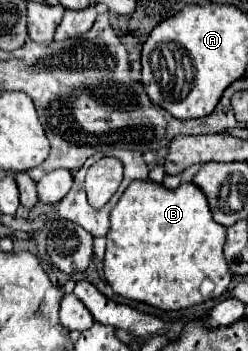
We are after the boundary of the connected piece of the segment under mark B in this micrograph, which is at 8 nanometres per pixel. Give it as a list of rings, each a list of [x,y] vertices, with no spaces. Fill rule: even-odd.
[[[149,179],[133,181],[111,211],[111,227],[105,239],[105,279],[111,289],[125,299],[141,301],[163,311],[179,311],[221,297],[231,283],[231,271],[223,257],[225,227],[213,221],[205,195],[199,187],[193,187],[193,183],[181,183],[177,189],[167,189],[163,183],[153,183]],[[205,281],[213,283],[213,291],[205,293],[201,289]]]

